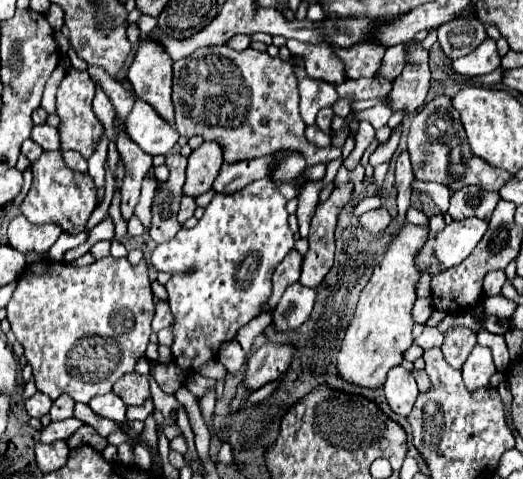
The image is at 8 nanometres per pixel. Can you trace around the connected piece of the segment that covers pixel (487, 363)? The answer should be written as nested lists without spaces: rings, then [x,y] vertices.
[[[477,344],[463,366],[463,382],[469,390],[479,390],[479,388],[489,386],[491,376],[495,372],[497,370],[491,358],[491,350]]]

